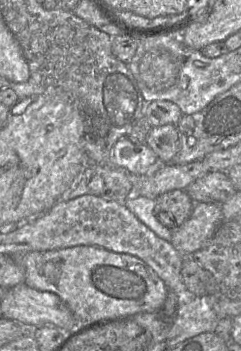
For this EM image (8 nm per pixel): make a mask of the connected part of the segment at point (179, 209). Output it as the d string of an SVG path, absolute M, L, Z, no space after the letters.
M182 189L165 192L157 196L155 202L155 216L170 230L189 219L195 204L187 191Z

